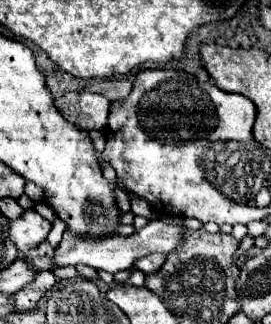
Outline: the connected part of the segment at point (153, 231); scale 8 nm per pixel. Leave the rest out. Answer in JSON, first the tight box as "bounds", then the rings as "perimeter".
{"bounds":[52,219,186,273],"perimeter":[[[152,219],[144,229],[136,231],[130,237],[122,237],[122,235],[112,235],[108,239],[76,239],[76,235],[68,235],[68,231],[62,237],[62,243],[58,245],[58,249],[52,255],[54,267],[68,267],[68,265],[90,265],[94,269],[102,269],[108,273],[118,273],[124,269],[130,269],[134,265],[134,261],[138,261],[140,257],[146,257],[150,253],[162,253],[168,255],[172,253],[178,245],[182,245],[184,241],[184,233],[186,229],[182,225],[170,225],[164,223],[160,219]]]}

